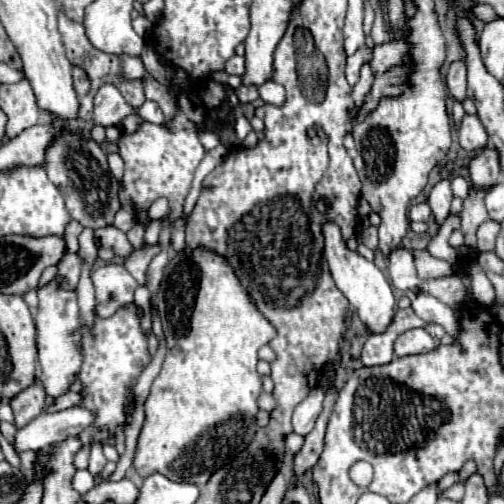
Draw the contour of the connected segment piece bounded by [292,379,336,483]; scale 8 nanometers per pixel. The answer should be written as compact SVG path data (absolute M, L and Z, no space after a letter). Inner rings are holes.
M322 379L320 381L320 387L326 391L326 399L324 399L324 411L322 415L318 417L316 421L316 427L312 429L310 435L306 435L306 441L304 441L304 447L300 449L300 453L294 455L294 461L292 461L292 483L298 481L298 477L306 471L306 469L312 469L322 453L322 447L324 447L324 431L326 431L326 423L328 423L328 417L330 417L330 411L334 407L334 401L336 401L336 393L334 391L328 391L328 381Z

